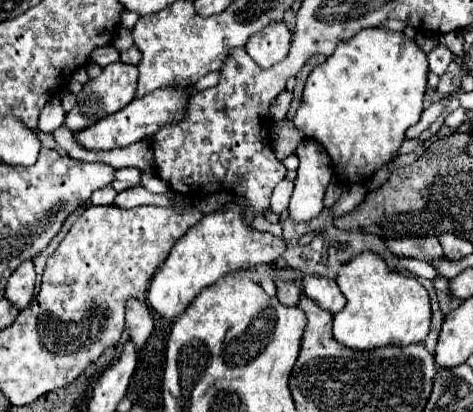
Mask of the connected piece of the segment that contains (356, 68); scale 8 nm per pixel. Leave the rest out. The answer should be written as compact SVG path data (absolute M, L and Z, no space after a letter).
M382 27L362 29L350 41L340 43L334 55L330 55L310 73L300 107L294 115L294 125L304 133L306 139L314 139L326 149L332 159L334 173L342 179L344 185L360 185L380 167L392 161L404 141L408 127L418 123L424 109L422 103L426 93L426 73L426 55L412 39L404 37L404 33L392 33Z

